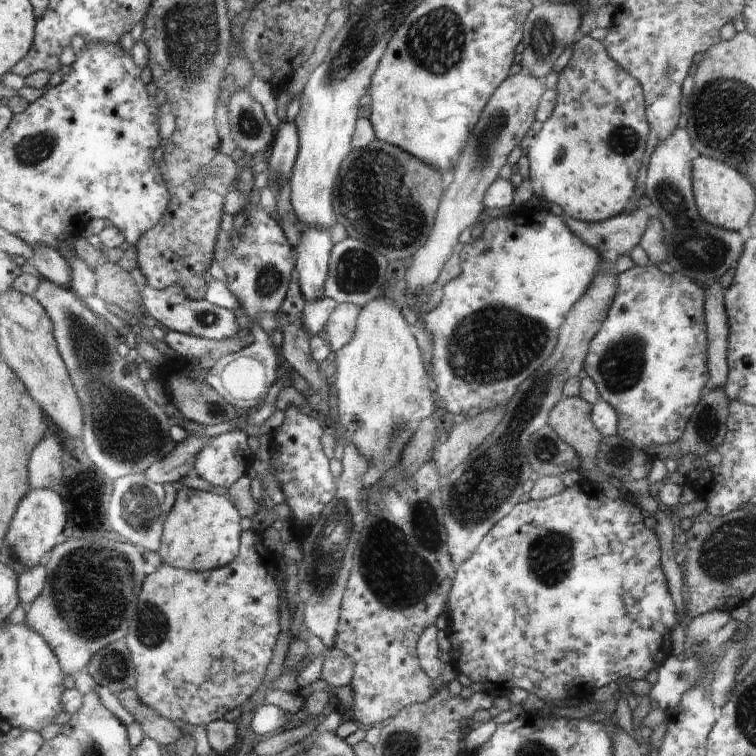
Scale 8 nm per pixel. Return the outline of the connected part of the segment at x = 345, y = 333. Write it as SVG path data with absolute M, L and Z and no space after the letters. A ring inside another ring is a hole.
M341 303L331 312L326 332L332 351L342 349L355 337L360 312L362 308L352 303Z

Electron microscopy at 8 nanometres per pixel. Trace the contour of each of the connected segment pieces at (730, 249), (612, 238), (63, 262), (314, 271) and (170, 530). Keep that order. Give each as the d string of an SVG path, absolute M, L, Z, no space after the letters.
M684 128L676 130L661 140L648 162L645 195L658 212L658 218L666 231L668 264L674 272L708 286L737 266L743 251L739 231L727 231L707 223L697 211L693 193L692 161L695 157L690 136Z
M645 208L622 212L606 221L589 223L572 217L564 217L574 234L579 235L588 246L597 251L616 250L619 254L627 252L639 244L651 216Z
M36 247L35 251L37 255L34 258L34 266L46 279L50 279L57 285L64 287L71 286L73 282L73 267L74 264L70 264L69 260L63 255L62 251L52 247Z
M309 226L294 248L295 270L306 301L323 297L332 242L324 227Z
M184 486L172 494L171 504L164 522L164 550L158 550L166 564L198 572L230 565L239 556L240 514L225 496Z

